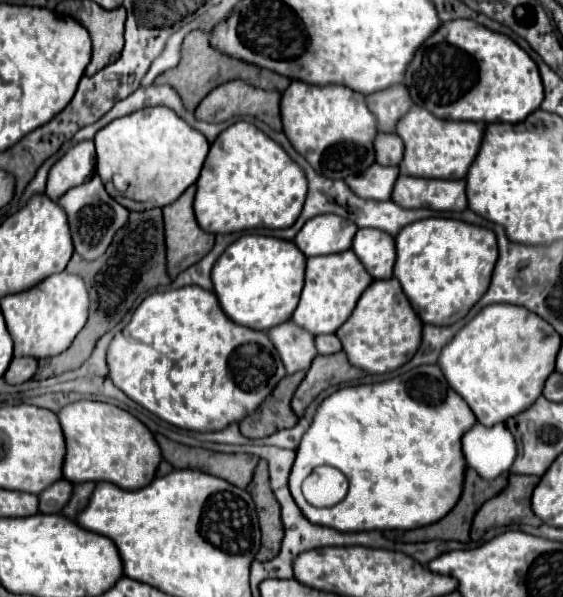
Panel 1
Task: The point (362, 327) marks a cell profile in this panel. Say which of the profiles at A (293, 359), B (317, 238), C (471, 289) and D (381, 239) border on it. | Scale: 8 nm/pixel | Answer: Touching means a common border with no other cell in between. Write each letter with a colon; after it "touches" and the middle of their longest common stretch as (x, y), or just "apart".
A: apart
B: apart
C: touches (408, 300)
D: touches (384, 279)

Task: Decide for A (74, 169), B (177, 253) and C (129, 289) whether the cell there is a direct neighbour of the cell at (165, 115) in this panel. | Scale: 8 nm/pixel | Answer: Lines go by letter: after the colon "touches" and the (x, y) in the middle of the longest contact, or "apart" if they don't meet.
A: touches (95, 154)
B: touches (179, 195)
C: touches (146, 209)

